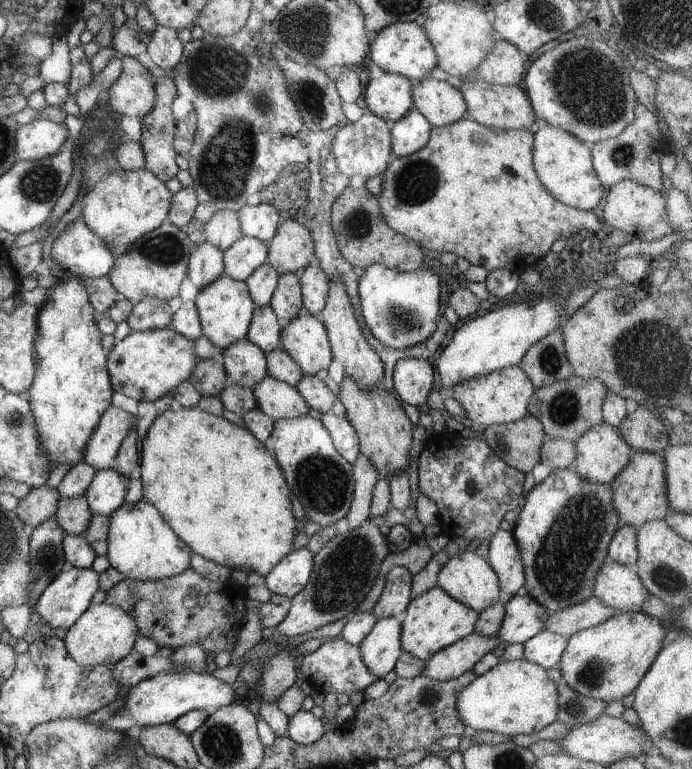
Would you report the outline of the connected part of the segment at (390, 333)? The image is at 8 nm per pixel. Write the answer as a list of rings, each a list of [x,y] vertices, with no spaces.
[[[379,263],[371,265],[360,277],[358,286],[359,304],[362,308],[363,320],[371,331],[370,338],[375,337],[380,343],[392,349],[413,348],[419,343],[424,343],[437,330],[441,318],[440,289],[438,276],[430,270],[420,269],[412,273],[402,273]]]

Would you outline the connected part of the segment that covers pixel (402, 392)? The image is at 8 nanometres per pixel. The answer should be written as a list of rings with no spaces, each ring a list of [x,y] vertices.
[[[416,358],[401,359],[394,368],[394,390],[399,400],[420,408],[435,387],[437,377],[431,362]]]

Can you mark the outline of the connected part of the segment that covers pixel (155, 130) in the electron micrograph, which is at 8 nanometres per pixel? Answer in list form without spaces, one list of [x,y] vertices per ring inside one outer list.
[[[164,78],[155,82],[155,104],[152,111],[144,116],[142,120],[142,138],[140,140],[145,157],[145,170],[152,172],[161,182],[166,183],[168,180],[178,175],[179,167],[176,164],[177,153],[174,151],[173,143],[177,134],[177,126],[171,110],[173,100],[177,97],[177,87],[172,78]]]

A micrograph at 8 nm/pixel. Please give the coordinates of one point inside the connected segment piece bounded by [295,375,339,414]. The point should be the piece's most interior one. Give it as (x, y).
(316, 394)

